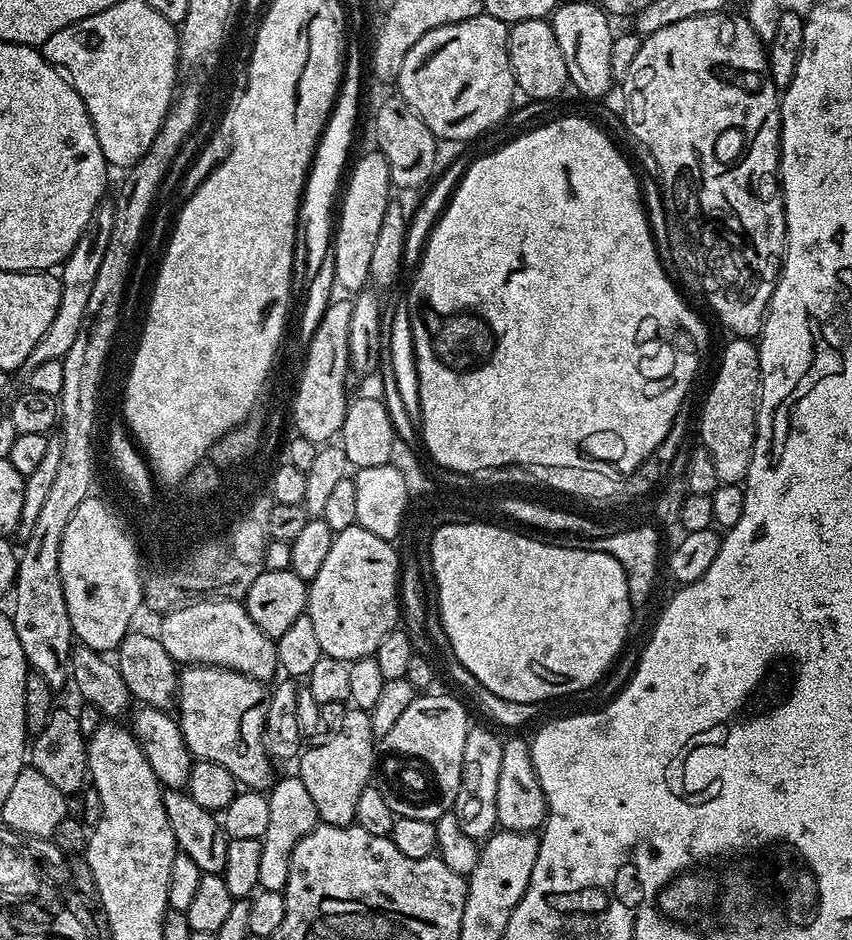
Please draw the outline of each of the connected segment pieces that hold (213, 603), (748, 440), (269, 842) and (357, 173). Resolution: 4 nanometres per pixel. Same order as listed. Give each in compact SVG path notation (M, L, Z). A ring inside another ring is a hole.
M199 599L193 604L181 603L159 617L161 620L158 638L166 654L170 654L170 658L177 665L228 668L261 682L268 682L272 675L277 675L275 639L262 634L262 630L254 626L254 618L250 618L241 601Z
M732 338L729 341L720 352L720 365L717 366L716 377L708 388L704 409L700 412L699 443L710 454L710 458L714 458L714 471L718 473L722 484L743 485L748 479L756 437L756 405L760 395L760 349L748 338Z
M292 774L285 780L277 779L267 793L270 802L270 823L266 825L266 834L260 841L262 858L258 861L258 882L263 890L283 892L286 878L290 878L290 854L310 830L314 830L320 820L318 810L314 806L314 798L306 786L302 786L299 775Z
M371 150L356 165L350 168L346 187L342 192L344 205L339 205L338 222L334 228L334 251L330 256L330 268L336 271L336 280L348 291L355 294L369 283L370 257L374 255L374 242L378 242L378 230L382 230L384 215L388 212L390 197L394 192L390 178L390 166L379 150Z

